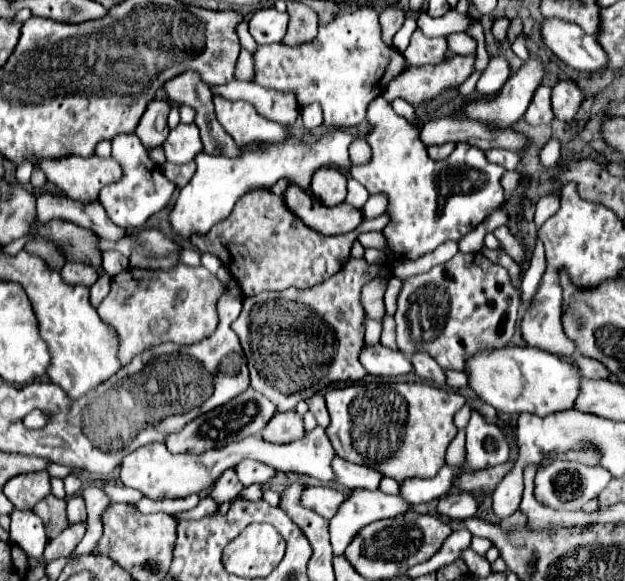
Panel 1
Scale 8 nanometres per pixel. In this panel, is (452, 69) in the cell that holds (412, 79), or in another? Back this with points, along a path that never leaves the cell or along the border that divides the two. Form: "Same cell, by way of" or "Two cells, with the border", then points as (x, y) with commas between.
Same cell, by way of (432, 77)

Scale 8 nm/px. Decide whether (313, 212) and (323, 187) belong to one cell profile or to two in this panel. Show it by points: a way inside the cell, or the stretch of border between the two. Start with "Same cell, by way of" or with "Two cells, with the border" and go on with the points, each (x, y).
Two cells, with the border (310, 187), (311, 191), (315, 194), (317, 201), (320, 202), (321, 205), (327, 206), (327, 208), (334, 208), (334, 206), (343, 204), (346, 201)

